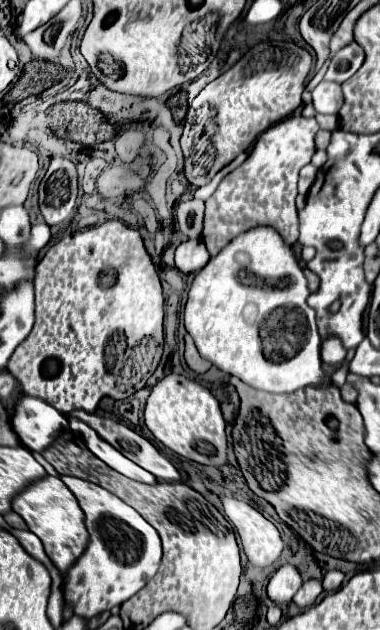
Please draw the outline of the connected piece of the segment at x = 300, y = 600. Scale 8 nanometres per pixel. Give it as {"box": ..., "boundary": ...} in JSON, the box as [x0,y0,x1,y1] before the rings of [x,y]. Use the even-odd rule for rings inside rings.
{"box":[294,580,322,608],"boundary":[[[308,580],[300,586],[300,590],[296,592],[294,596],[294,602],[300,606],[300,608],[308,608],[316,602],[316,598],[322,594],[322,582],[320,580]]]}

